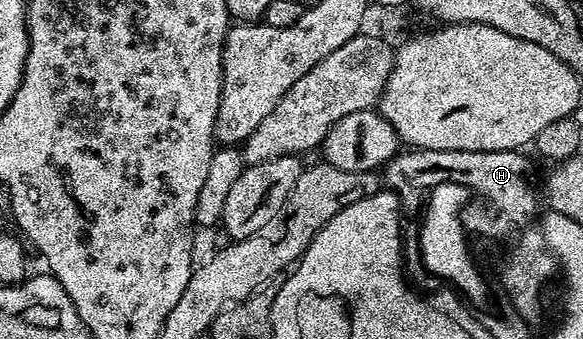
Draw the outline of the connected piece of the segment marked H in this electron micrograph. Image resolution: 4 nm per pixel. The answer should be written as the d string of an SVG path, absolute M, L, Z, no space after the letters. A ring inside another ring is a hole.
M414 149L398 151L383 166L383 181L392 192L409 203L413 189L431 191L445 183L462 185L464 189L494 201L513 221L525 221L528 217L536 218L539 193L529 186L529 161L524 152L508 149L507 151L439 151L438 149Z

